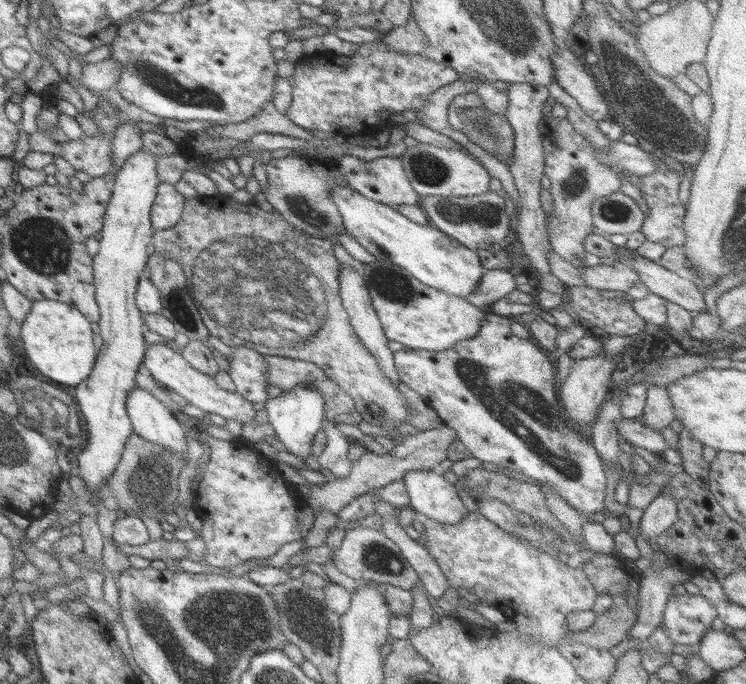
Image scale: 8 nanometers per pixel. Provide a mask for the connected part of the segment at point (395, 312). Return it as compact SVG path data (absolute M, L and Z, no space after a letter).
M372 261L365 264L360 273L386 339L407 348L431 352L447 350L455 343L475 336L486 317L486 310L463 298L455 298L454 295L421 284L391 262Z

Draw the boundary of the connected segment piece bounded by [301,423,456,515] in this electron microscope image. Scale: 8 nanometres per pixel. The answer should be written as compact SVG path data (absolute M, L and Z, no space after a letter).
M442 423L431 430L417 431L400 439L400 443L385 454L375 455L369 451L362 454L357 460L350 462L349 472L344 479L325 481L321 484L308 485L309 495L302 505L311 508L311 512L327 510L337 514L343 506L355 497L361 496L371 490L377 490L393 481L398 481L410 470L436 470L441 460L446 458L447 446L456 439L455 433L446 424Z

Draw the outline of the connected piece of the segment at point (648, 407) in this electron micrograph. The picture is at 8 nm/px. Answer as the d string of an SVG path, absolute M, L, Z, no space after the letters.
M654 385L646 386L645 407L642 410L641 420L643 424L651 430L659 431L673 422L675 415L669 402L666 388Z

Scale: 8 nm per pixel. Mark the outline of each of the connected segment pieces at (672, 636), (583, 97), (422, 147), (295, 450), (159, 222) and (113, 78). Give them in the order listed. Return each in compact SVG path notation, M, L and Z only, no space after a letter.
M673 594L667 599L659 624L671 643L697 646L715 617L711 603L700 595Z
M557 47L550 59L553 65L554 81L561 87L561 90L576 100L577 106L583 110L584 114L595 123L608 119L610 117L609 106L595 87L594 77L585 72L581 62L565 47Z
M417 143L405 148L400 156L405 177L419 199L425 196L441 198L471 197L489 191L490 177L481 163L470 154L459 150L445 150L427 144Z
M296 386L295 389L280 393L276 398L265 402L263 411L269 426L275 432L278 447L304 463L305 458L310 456L312 440L324 419L321 396L305 386Z
M160 183L157 186L157 193L150 208L150 225L152 229L156 231L171 228L179 220L184 203L185 199L174 190L173 185Z
M107 58L96 63L85 63L81 69L78 84L100 96L105 90L116 88L118 79L118 64Z

